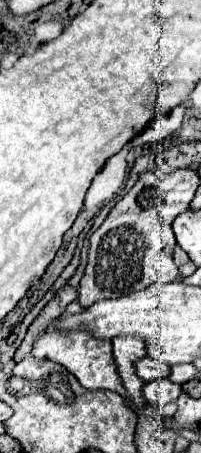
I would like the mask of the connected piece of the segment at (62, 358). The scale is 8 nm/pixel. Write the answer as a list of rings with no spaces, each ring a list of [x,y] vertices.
[[[44,332],[34,342],[32,354],[36,358],[48,358],[48,360],[62,364],[88,390],[104,388],[104,390],[118,392],[128,402],[128,408],[132,408],[132,402],[128,400],[128,394],[124,392],[124,382],[122,382],[120,374],[116,374],[116,362],[114,362],[110,340],[98,340],[98,338],[90,336],[88,332]]]

